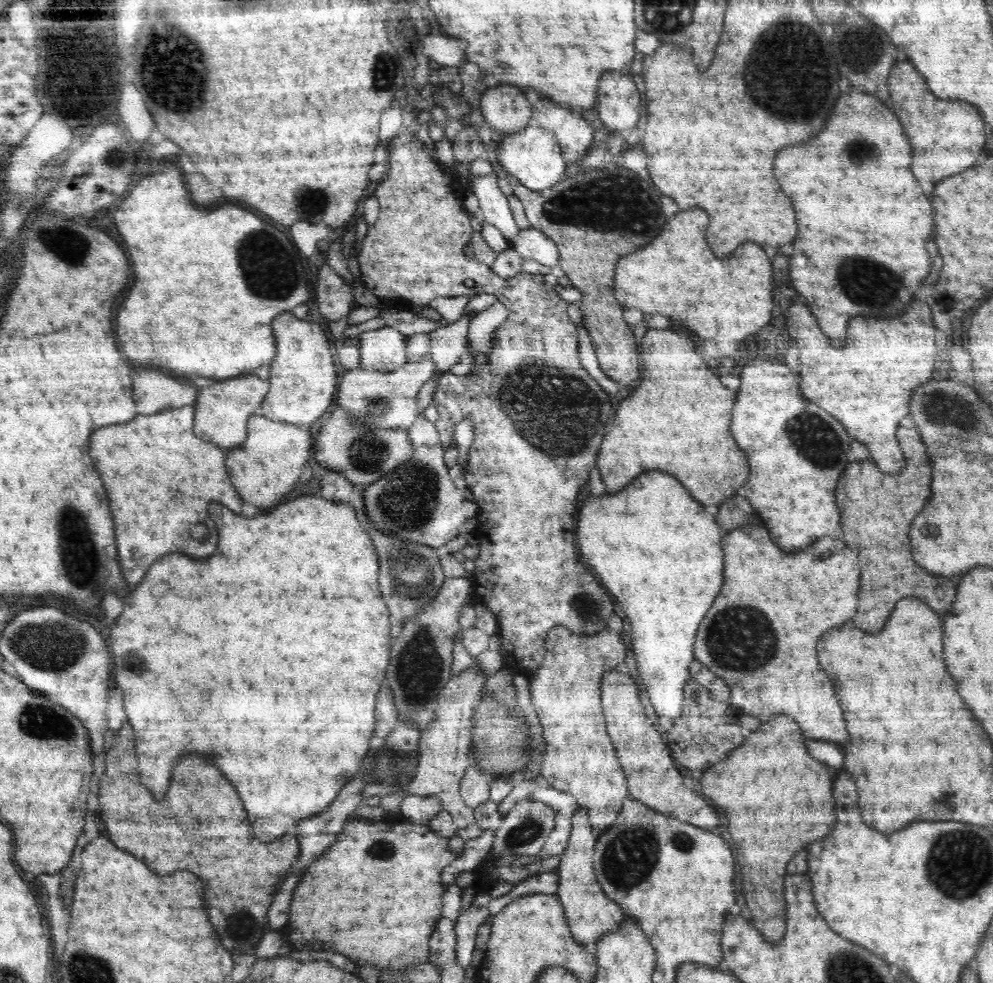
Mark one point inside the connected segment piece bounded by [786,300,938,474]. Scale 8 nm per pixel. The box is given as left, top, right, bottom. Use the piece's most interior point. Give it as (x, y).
(867, 385)

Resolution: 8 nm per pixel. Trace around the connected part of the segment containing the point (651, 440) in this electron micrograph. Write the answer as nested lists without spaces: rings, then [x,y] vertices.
[[[648,330],[640,344],[640,358],[644,368],[642,382],[672,384],[640,384],[638,390],[618,406],[616,418],[606,432],[598,454],[598,470],[606,484],[606,492],[616,494],[626,488],[638,474],[644,474],[646,470],[660,470],[678,478],[694,500],[720,506],[726,498],[736,494],[748,478],[748,462],[730,434],[736,392],[724,388],[718,376],[714,376],[712,370],[704,366],[702,358],[694,354],[694,342],[674,330]]]

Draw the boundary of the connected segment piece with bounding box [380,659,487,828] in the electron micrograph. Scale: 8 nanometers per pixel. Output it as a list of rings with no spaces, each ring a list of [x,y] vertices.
[[[477,659],[462,674],[451,676],[448,684],[441,690],[434,718],[425,726],[418,747],[418,764],[414,778],[403,786],[403,792],[383,796],[380,807],[385,817],[399,811],[402,800],[407,796],[438,796],[442,801],[442,810],[452,815],[458,828],[468,828],[476,824],[474,809],[468,806],[460,796],[460,783],[469,767],[472,732],[472,714],[483,696],[482,690],[487,677],[480,672]]]

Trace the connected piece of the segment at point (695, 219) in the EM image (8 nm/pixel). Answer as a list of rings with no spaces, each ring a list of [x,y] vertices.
[[[688,210],[676,214],[667,220],[660,230],[660,236],[636,254],[626,255],[616,264],[614,297],[622,308],[637,308],[644,314],[660,314],[670,320],[686,320],[680,322],[700,340],[714,340],[718,358],[734,358],[754,334],[764,328],[773,317],[774,295],[772,295],[772,266],[764,254],[764,250],[756,244],[740,246],[730,260],[718,260],[708,250],[706,242],[708,214],[704,210]]]

